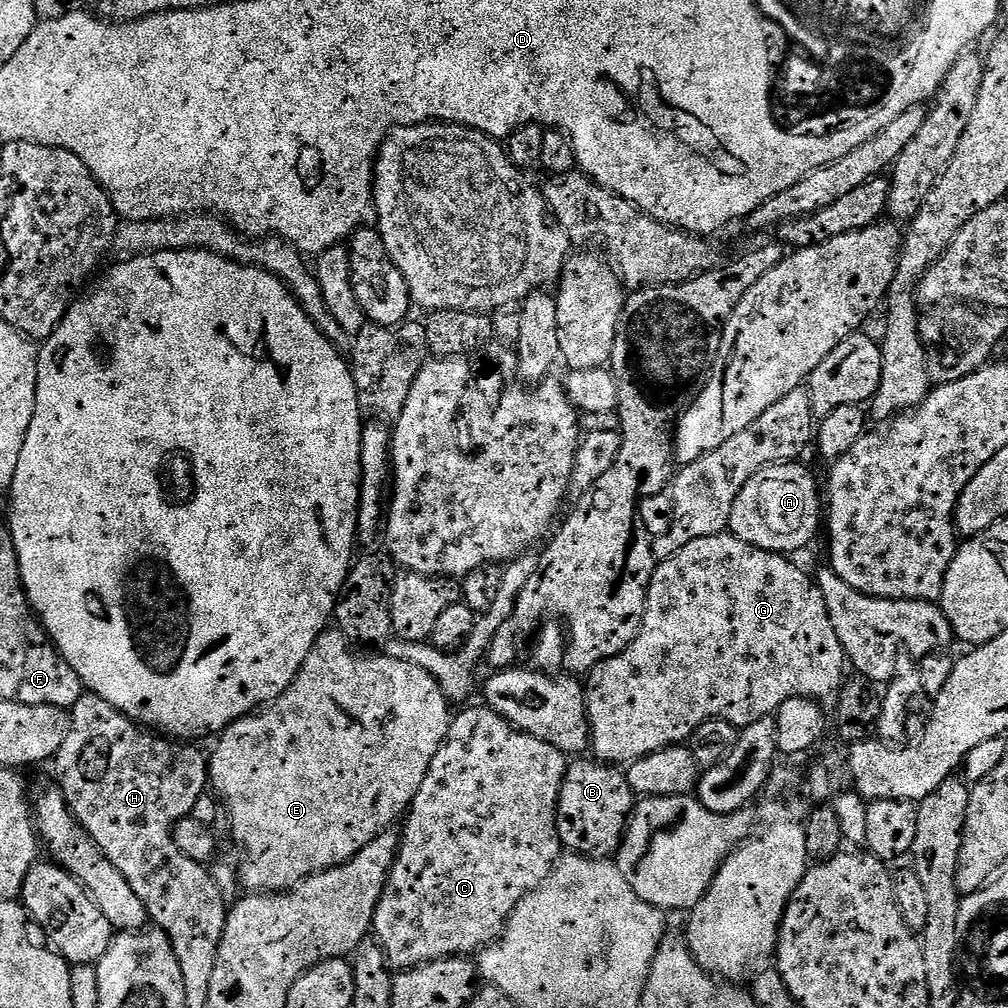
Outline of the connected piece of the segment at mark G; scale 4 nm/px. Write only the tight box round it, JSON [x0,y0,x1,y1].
[586,532,846,766]

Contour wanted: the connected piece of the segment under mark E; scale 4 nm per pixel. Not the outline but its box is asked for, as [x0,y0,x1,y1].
[208,630,450,894]

